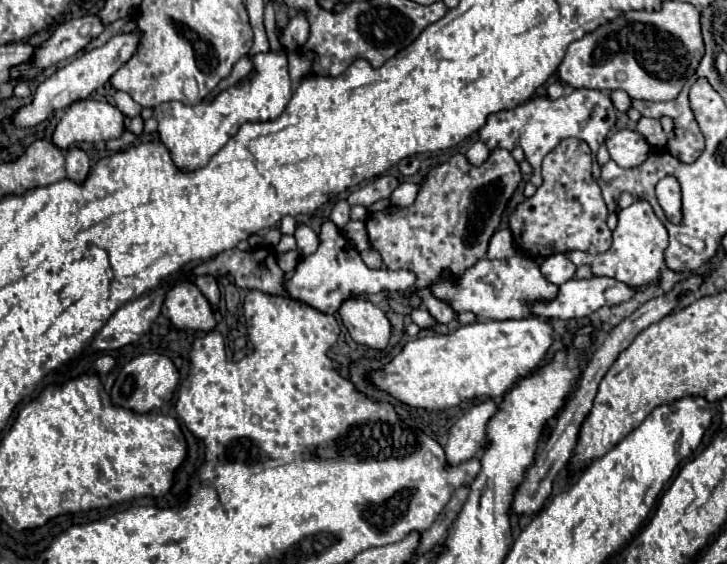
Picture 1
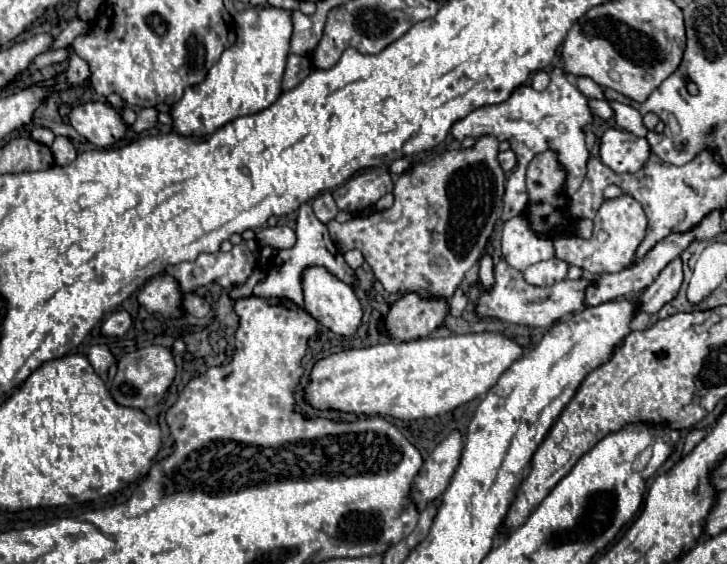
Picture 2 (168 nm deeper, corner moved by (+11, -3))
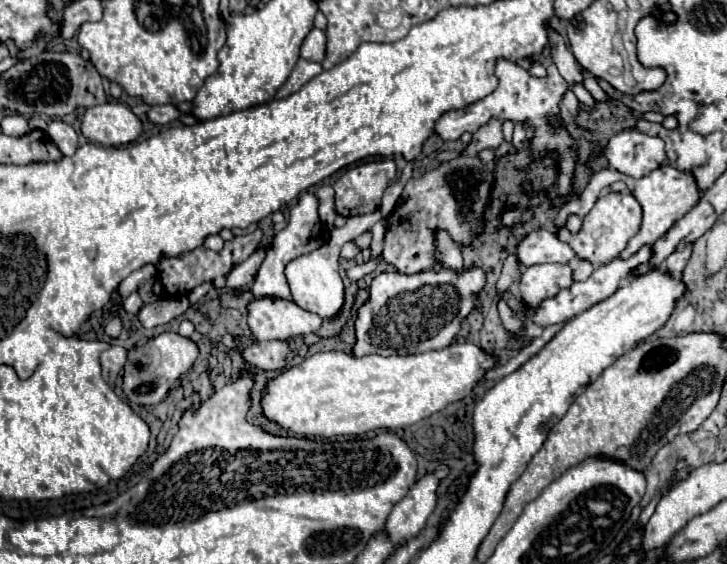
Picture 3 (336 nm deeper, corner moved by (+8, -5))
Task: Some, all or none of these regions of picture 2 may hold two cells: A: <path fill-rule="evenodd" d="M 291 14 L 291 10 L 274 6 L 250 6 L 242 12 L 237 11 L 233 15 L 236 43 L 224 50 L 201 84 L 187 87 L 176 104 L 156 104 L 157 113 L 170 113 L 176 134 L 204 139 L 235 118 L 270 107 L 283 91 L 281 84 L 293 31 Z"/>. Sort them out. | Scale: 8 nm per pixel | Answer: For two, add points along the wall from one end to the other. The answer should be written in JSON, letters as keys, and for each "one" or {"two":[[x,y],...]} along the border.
{"A":"one"}

